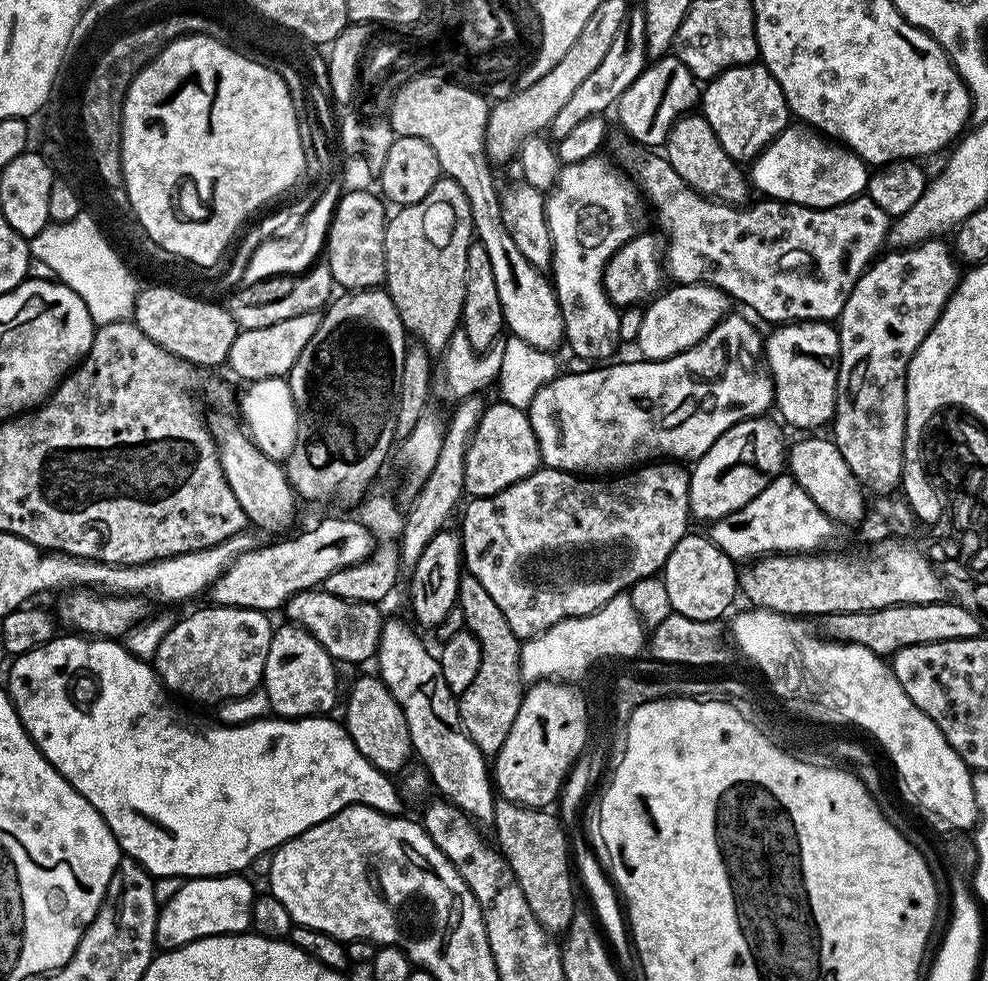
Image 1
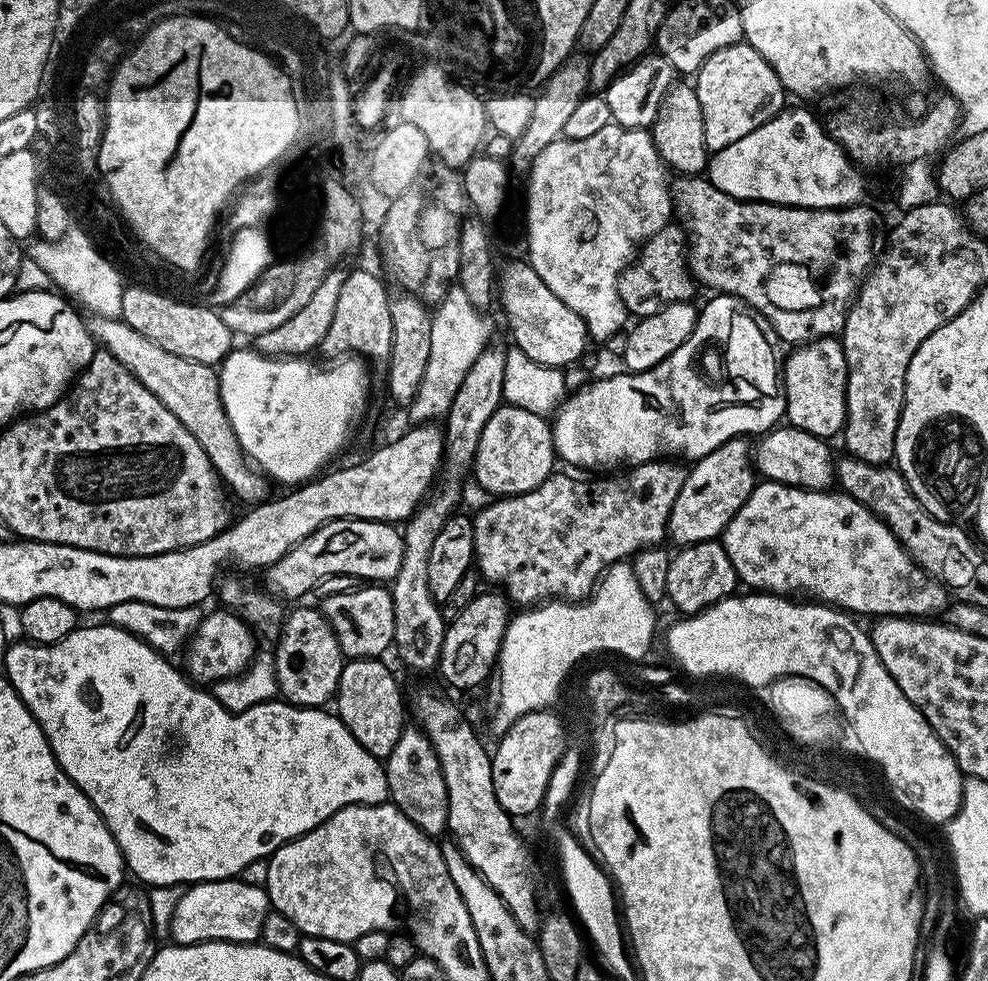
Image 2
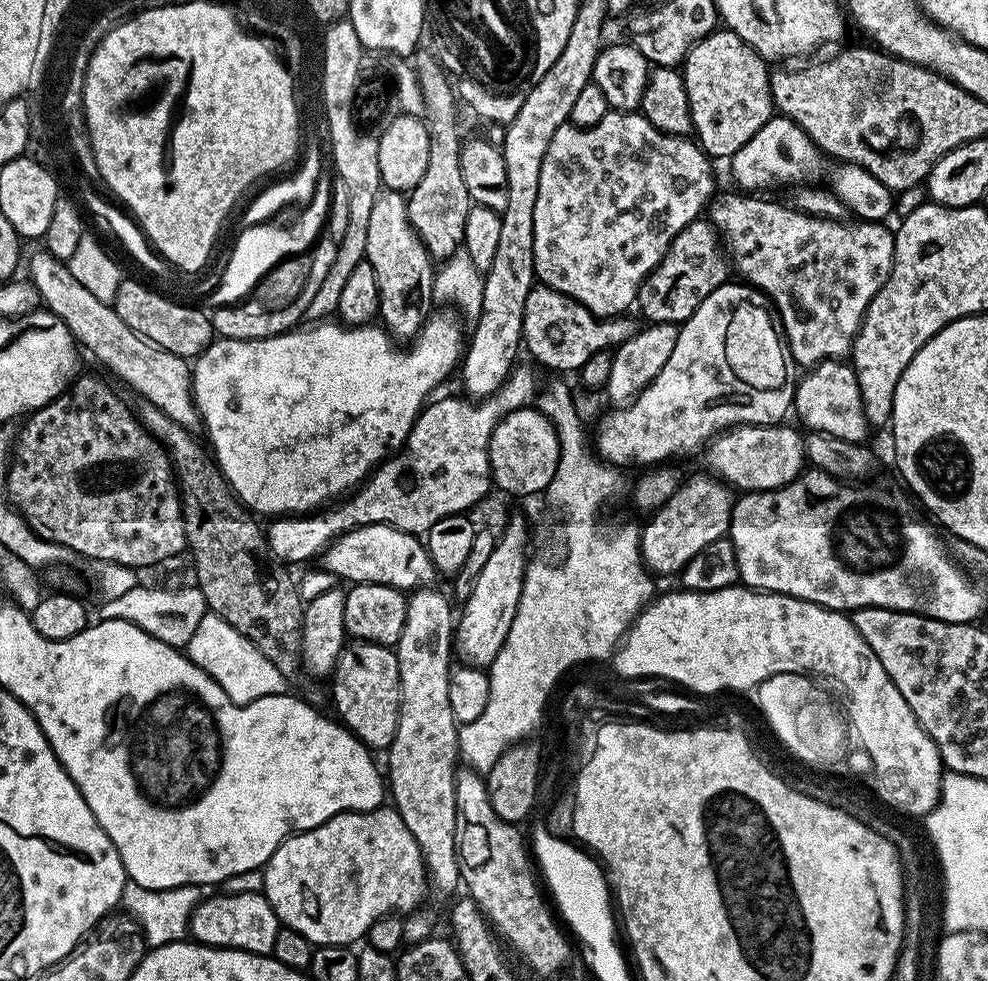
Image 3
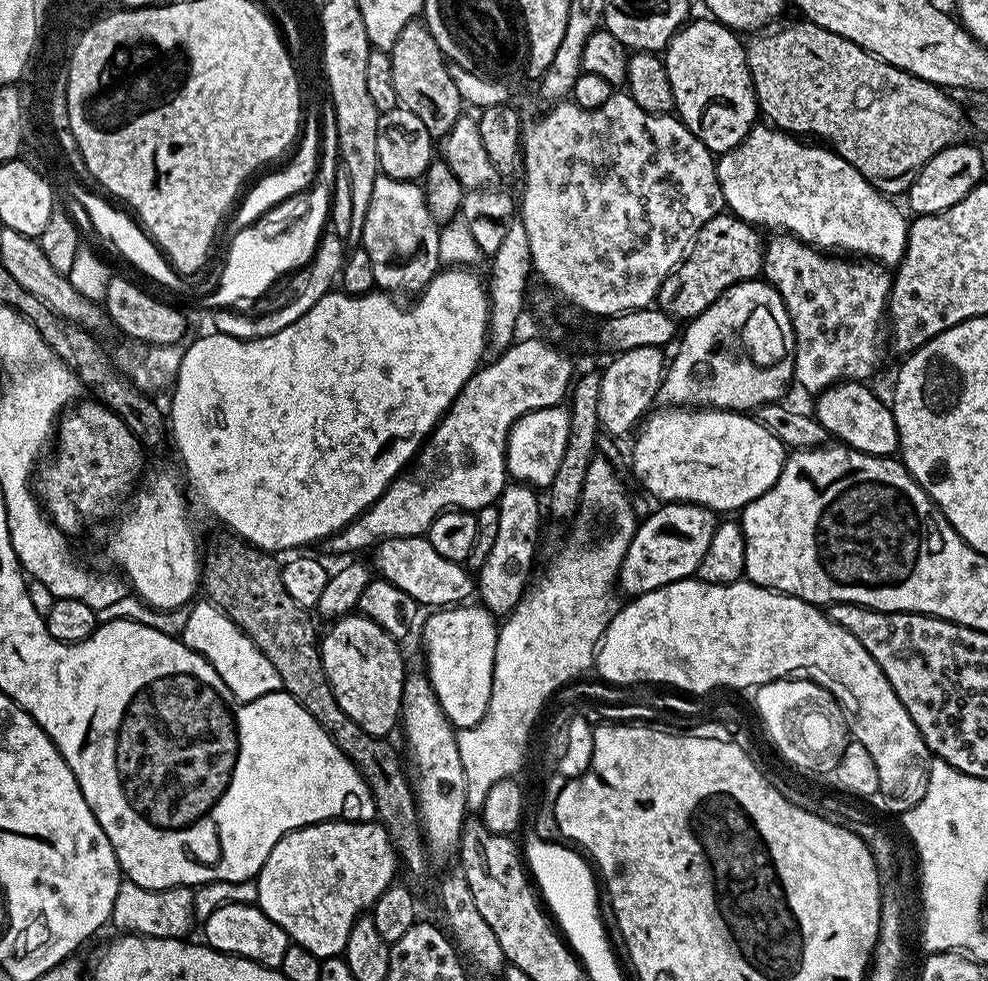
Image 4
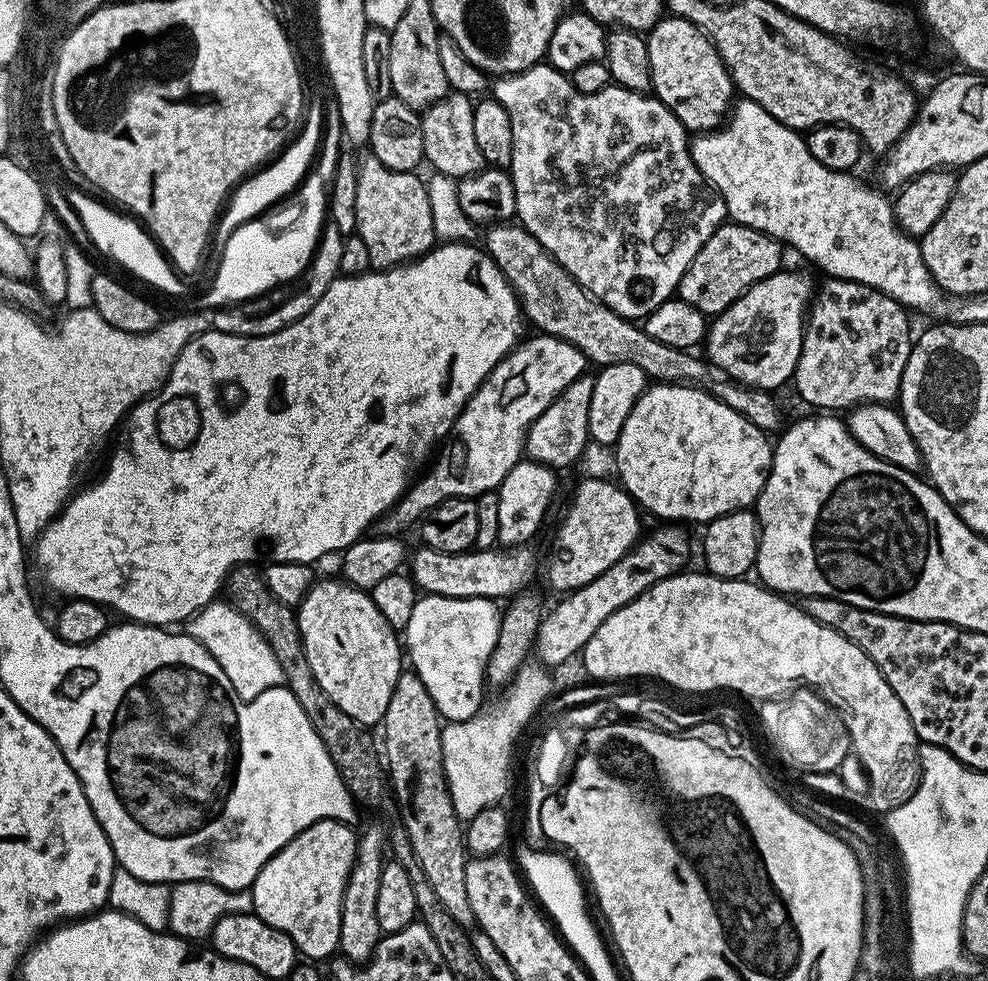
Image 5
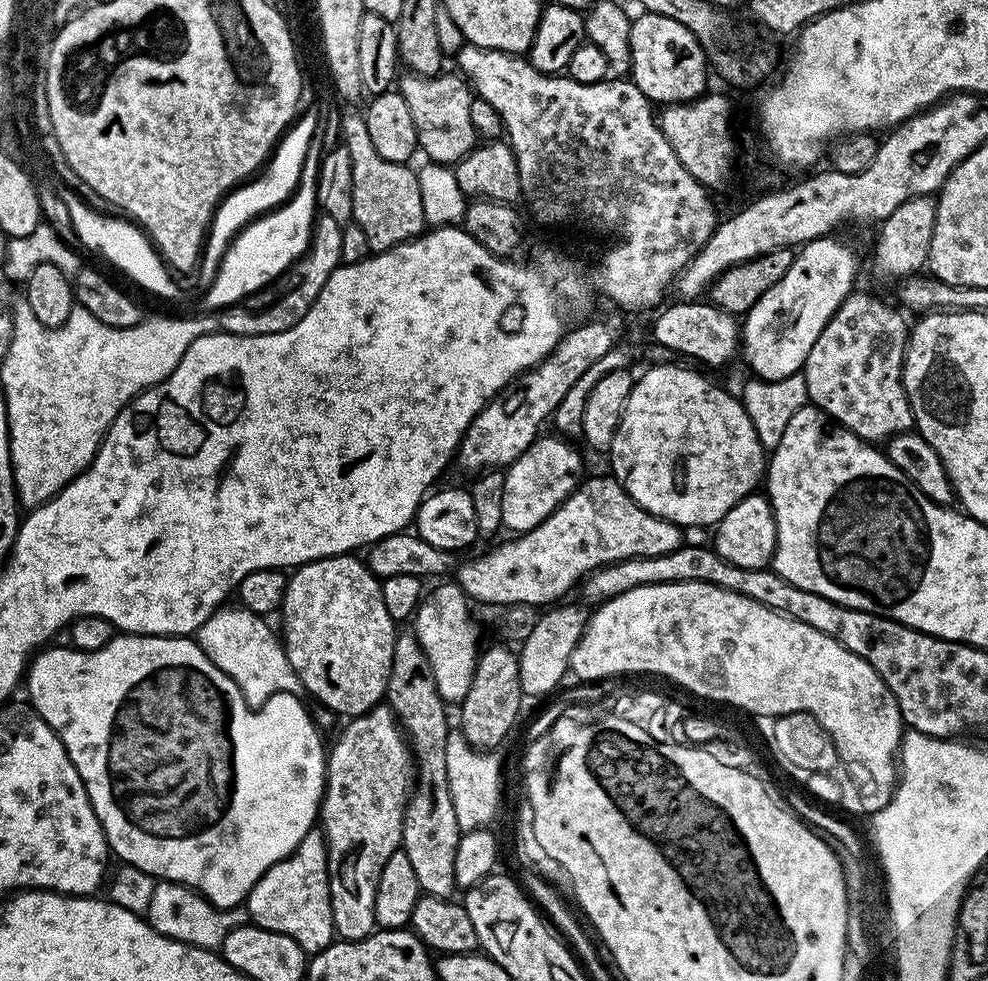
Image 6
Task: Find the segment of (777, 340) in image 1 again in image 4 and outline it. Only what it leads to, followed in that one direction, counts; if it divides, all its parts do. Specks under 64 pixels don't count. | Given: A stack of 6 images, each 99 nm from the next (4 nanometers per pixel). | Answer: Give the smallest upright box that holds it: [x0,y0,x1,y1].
[814,380,900,457]

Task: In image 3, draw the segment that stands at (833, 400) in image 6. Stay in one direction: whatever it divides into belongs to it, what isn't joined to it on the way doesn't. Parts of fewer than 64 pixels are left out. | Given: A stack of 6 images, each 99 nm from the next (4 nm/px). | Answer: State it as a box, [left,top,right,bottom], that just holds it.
[707,194,896,370]

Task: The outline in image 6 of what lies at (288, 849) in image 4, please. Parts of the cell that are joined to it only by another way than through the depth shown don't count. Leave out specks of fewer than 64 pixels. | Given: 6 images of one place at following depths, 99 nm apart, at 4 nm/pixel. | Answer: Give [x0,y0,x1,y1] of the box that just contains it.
[246,831,333,954]

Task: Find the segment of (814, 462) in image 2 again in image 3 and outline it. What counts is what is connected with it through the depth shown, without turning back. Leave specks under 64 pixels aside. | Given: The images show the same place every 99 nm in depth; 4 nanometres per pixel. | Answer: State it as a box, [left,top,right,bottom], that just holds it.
[707,424,806,493]

